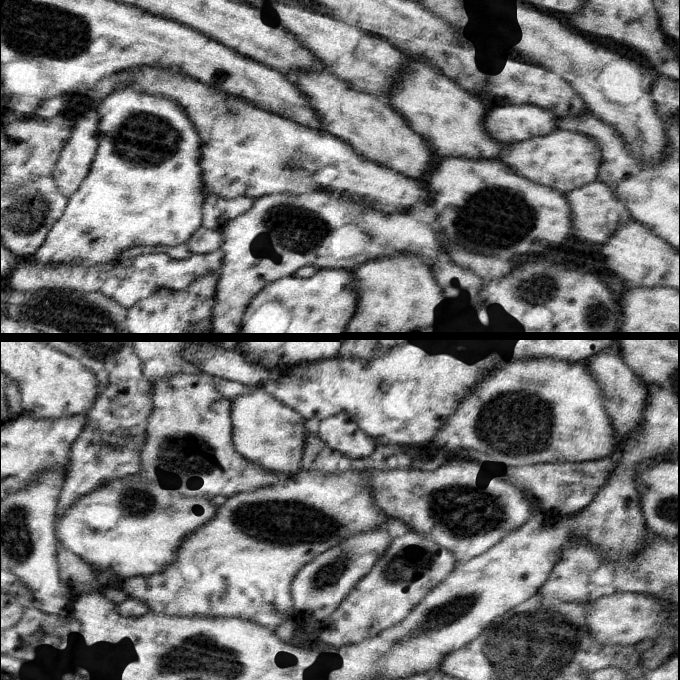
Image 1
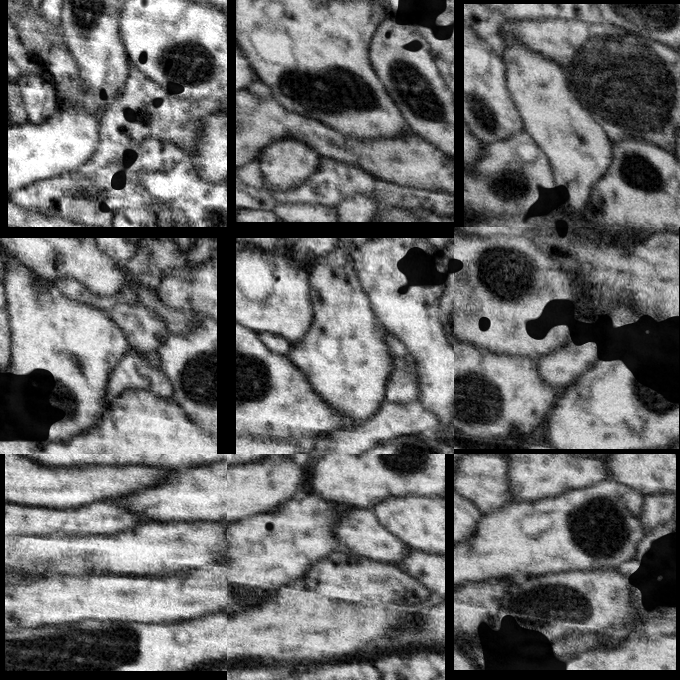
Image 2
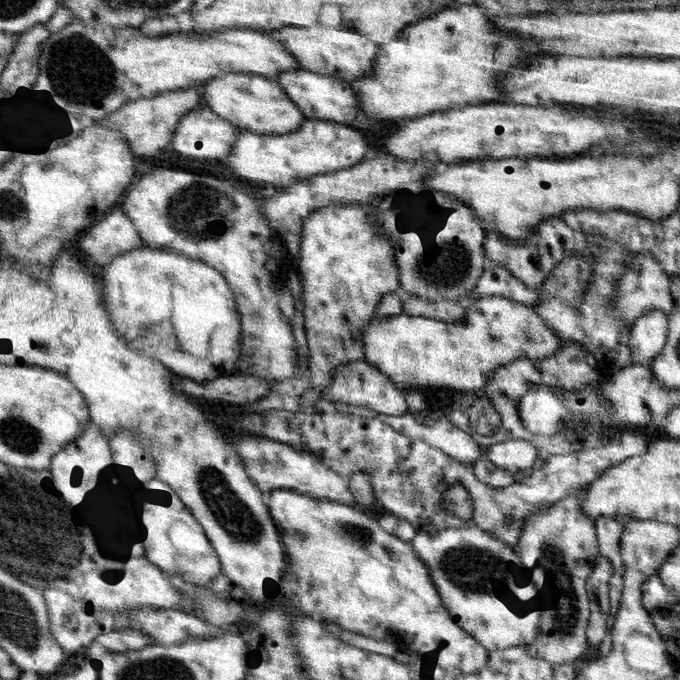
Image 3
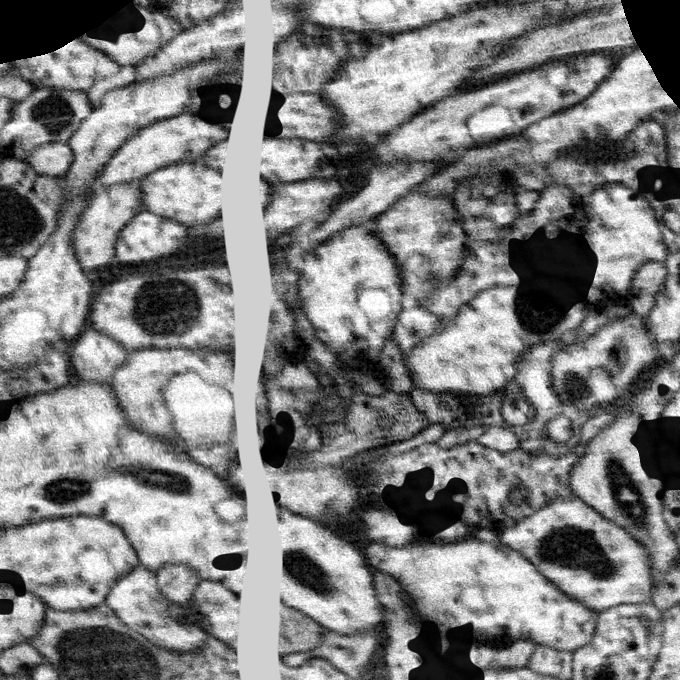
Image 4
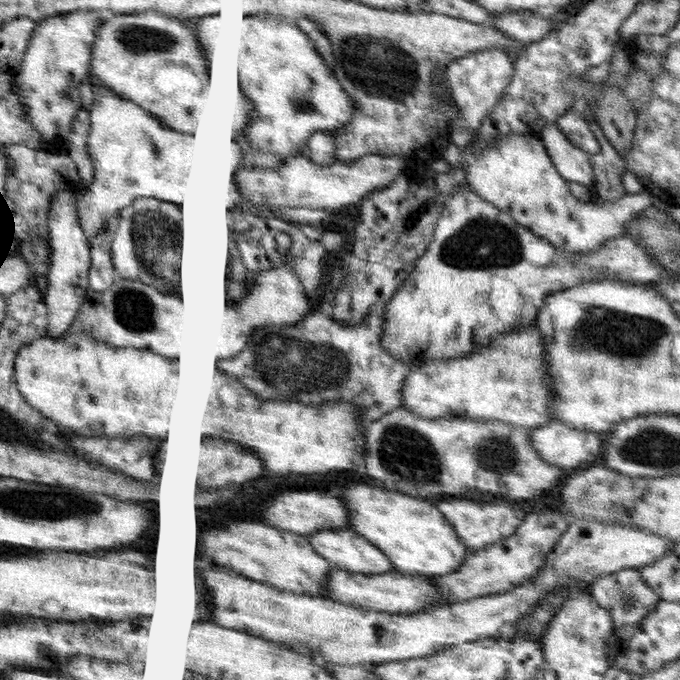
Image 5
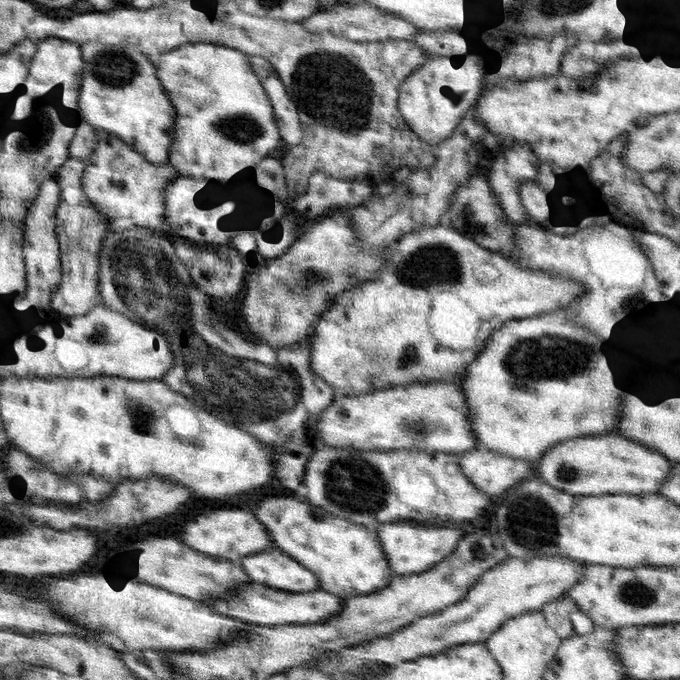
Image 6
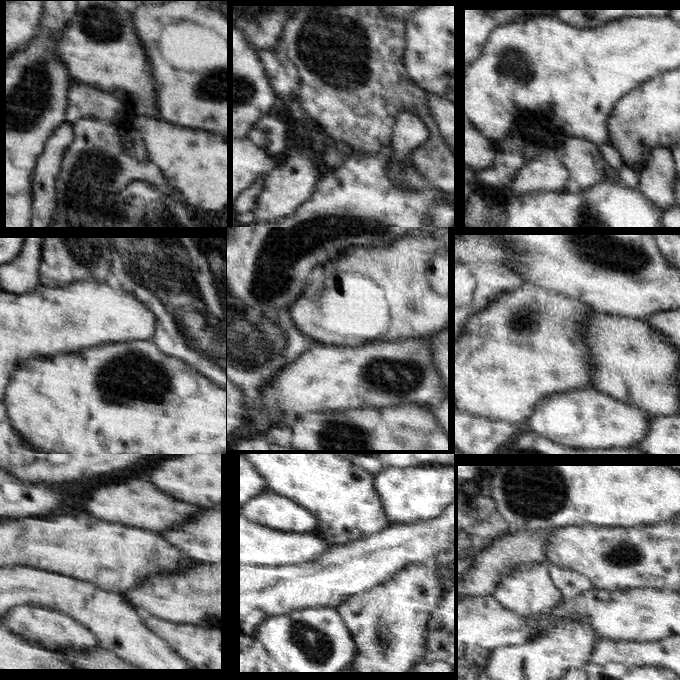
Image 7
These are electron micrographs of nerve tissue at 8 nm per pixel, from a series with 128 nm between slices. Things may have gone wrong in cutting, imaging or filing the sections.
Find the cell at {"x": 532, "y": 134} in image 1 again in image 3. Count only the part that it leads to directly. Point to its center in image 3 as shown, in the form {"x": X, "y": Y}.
{"x": 319, "y": 97}

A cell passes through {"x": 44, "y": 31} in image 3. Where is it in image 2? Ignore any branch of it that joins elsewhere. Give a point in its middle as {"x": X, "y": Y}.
{"x": 657, "y": 509}

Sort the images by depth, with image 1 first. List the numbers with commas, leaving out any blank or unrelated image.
1, 2, 3, 4, 5, 6, 7

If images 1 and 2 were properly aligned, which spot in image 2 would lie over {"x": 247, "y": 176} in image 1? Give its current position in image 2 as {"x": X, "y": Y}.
{"x": 160, "y": 407}

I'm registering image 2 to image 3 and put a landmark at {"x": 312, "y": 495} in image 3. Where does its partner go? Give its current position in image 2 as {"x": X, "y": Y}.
{"x": 343, "y": 126}

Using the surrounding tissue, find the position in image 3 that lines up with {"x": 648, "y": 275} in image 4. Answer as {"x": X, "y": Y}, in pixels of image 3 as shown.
{"x": 649, "y": 339}

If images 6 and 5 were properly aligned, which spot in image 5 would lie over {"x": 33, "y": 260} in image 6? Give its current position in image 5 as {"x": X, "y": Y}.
{"x": 59, "y": 235}

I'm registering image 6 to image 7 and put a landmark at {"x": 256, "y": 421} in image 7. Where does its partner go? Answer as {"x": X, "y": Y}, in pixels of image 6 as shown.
{"x": 261, "y": 472}

